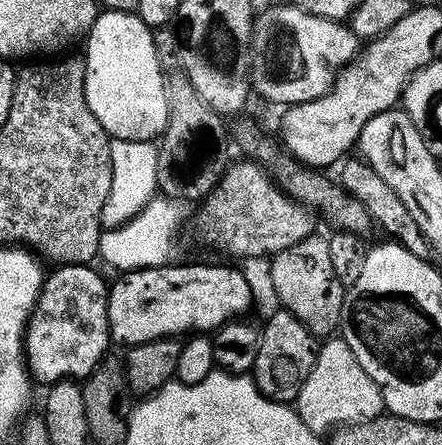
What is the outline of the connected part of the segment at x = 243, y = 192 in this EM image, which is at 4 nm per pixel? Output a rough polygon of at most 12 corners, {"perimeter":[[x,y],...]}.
{"perimeter":[[248,158],[222,173],[199,236],[266,257],[316,231],[312,213]]}

